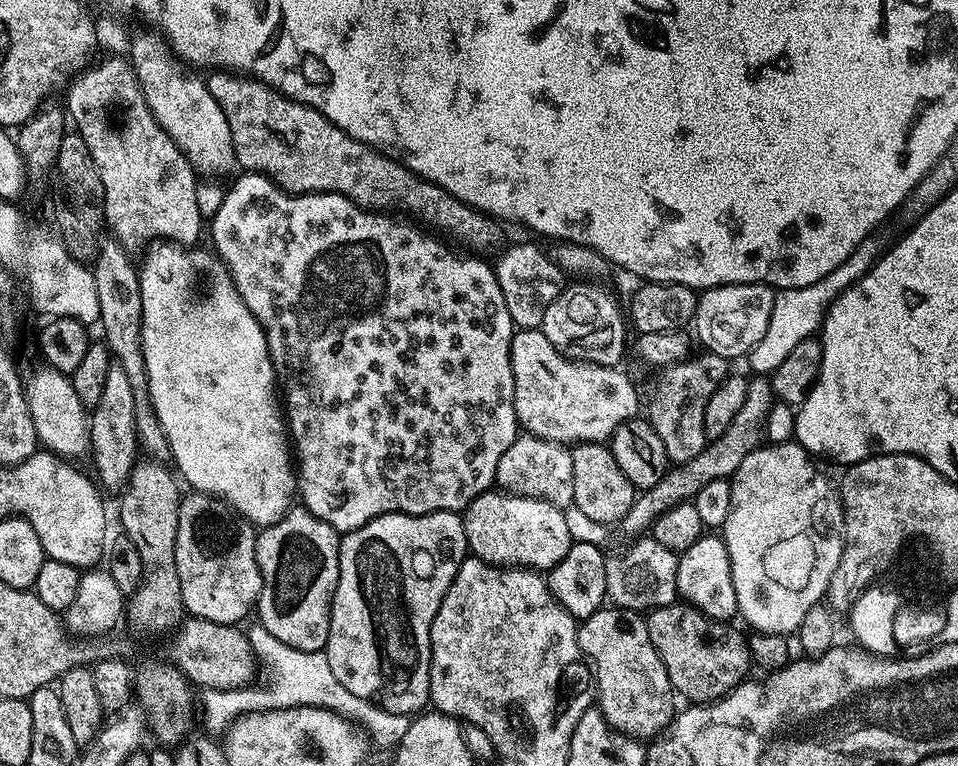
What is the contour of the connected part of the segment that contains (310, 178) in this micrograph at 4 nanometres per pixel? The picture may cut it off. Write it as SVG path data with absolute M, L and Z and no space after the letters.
M234 74L209 76L212 77L207 77L208 89L210 94L214 94L218 106L222 106L222 114L226 114L226 122L230 122L230 138L234 142L236 163L244 172L256 172L259 176L266 176L277 187L283 188L289 194L336 192L337 195L355 202L359 208L367 208L370 212L398 214L394 212L404 211L406 215L429 224L433 228L431 229L433 233L444 238L449 238L448 236L453 236L456 240L496 240L499 238L501 225L492 217L454 198L437 184L416 176L409 168L404 167L392 157L350 138L338 126L331 124L322 112L300 104L296 100L287 99L254 78L239 78Z

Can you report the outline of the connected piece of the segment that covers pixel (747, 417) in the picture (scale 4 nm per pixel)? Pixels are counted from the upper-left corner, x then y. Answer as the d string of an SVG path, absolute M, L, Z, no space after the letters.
M756 376L749 379L745 401L742 402L742 408L738 410L737 417L730 424L730 429L726 430L726 434L705 443L702 451L680 462L684 464L678 465L677 468L676 465L669 467L666 475L658 482L654 482L654 486L643 489L620 521L618 531L624 536L632 536L630 538L643 537L659 516L666 514L666 510L674 506L691 501L698 494L698 490L706 486L706 482L731 478L738 470L738 466L742 466L742 458L746 458L746 454L750 454L755 448L761 447L766 436L768 412L775 400L771 381L767 377Z

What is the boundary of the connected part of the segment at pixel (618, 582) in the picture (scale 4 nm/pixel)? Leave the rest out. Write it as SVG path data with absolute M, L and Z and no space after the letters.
M651 534L645 535L643 538L637 539L626 552L621 556L609 555L606 559L606 597L617 608L628 608L631 612L647 614L653 608L665 608L671 604L677 603L678 593L678 562L679 555L670 550L666 550L666 546L662 546L662 542L658 542Z

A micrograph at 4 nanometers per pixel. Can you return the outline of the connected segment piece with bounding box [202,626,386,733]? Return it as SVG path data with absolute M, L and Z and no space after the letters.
M253 628L253 632L250 632L252 650L259 663L268 667L272 685L269 688L233 688L230 692L205 691L204 700L202 696L202 724L209 728L209 733L223 733L237 716L243 716L246 712L289 707L288 696L296 696L295 703L305 708L325 708L331 712L368 712L368 716L384 716L386 713L386 710L372 701L358 698L358 694L350 694L350 690L346 690L346 686L342 686L342 682L334 678L334 670L330 670L330 662L324 652L294 650L284 642L278 642L278 638L274 638L274 634L270 634L265 628Z

